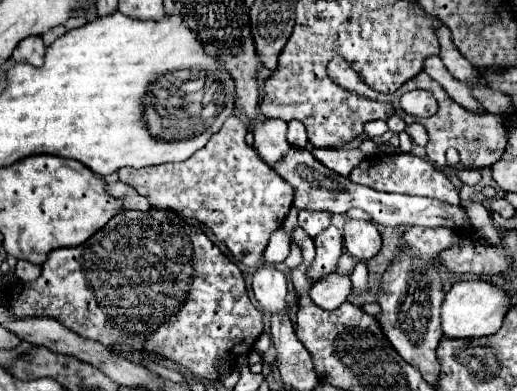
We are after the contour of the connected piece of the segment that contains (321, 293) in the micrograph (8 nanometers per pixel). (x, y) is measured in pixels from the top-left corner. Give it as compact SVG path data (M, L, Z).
M343 254L343 258L339 260L337 270L333 274L329 274L329 278L325 278L323 282L313 284L313 288L309 290L309 298L319 308L323 308L323 310L335 310L335 308L339 308L345 302L347 294L351 292L351 288L349 288L351 280L349 280L347 272L353 266L355 266L355 262L347 254Z

